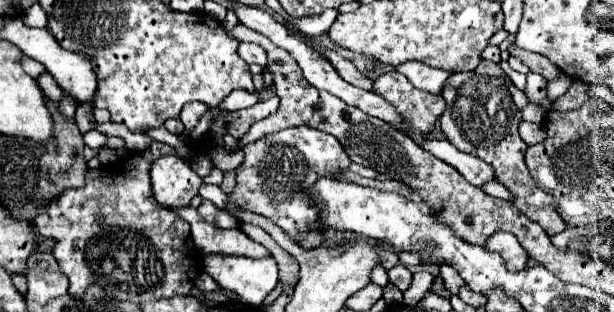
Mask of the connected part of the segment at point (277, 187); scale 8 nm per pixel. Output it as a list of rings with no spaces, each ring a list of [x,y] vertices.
[[[293,127],[293,129],[269,133],[269,135],[261,137],[259,141],[245,145],[243,151],[245,151],[245,159],[239,167],[237,187],[231,193],[231,199],[245,211],[253,211],[253,213],[261,213],[263,217],[269,217],[275,225],[279,225],[293,239],[299,239],[301,247],[313,249],[313,247],[321,245],[321,231],[309,231],[307,229],[309,223],[317,221],[319,213],[313,207],[313,203],[305,191],[315,183],[317,177],[323,177],[323,175],[325,177],[337,177],[337,171],[349,165],[349,157],[345,153],[345,149],[341,147],[341,143],[333,135],[327,135],[323,131],[317,131],[311,127]]]

